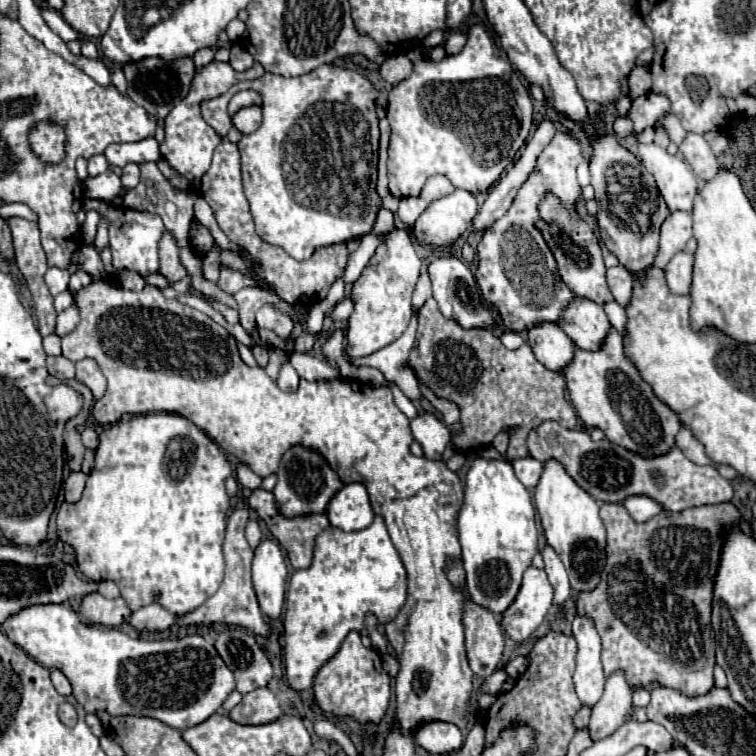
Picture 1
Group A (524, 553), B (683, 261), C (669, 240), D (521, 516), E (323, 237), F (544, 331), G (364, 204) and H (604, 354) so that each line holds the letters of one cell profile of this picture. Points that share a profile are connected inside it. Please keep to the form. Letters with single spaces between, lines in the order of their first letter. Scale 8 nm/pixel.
A D
B
C
E G
F
H

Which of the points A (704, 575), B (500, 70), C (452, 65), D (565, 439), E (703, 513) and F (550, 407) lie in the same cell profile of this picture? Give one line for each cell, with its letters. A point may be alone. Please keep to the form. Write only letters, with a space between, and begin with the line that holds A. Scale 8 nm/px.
A E
B C
D
F

